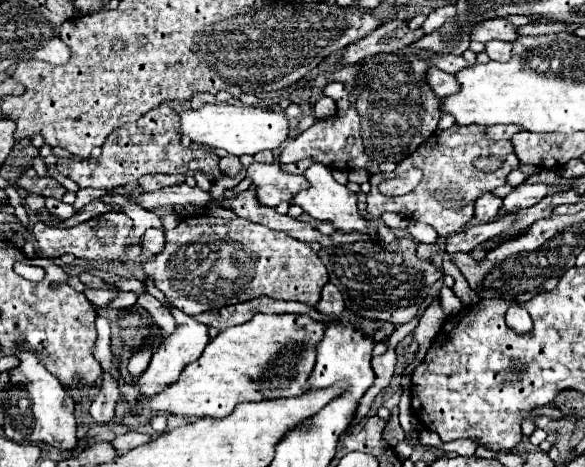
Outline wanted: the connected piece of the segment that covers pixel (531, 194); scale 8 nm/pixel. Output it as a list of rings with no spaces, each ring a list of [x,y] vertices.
[[[536,183],[536,185],[518,185],[510,195],[504,197],[504,205],[502,209],[506,213],[514,213],[514,211],[520,211],[520,209],[526,209],[526,207],[532,207],[534,203],[538,203],[544,195],[548,195],[550,191],[560,191],[560,189],[568,189],[568,187],[550,187],[550,185],[544,185],[544,183]]]

